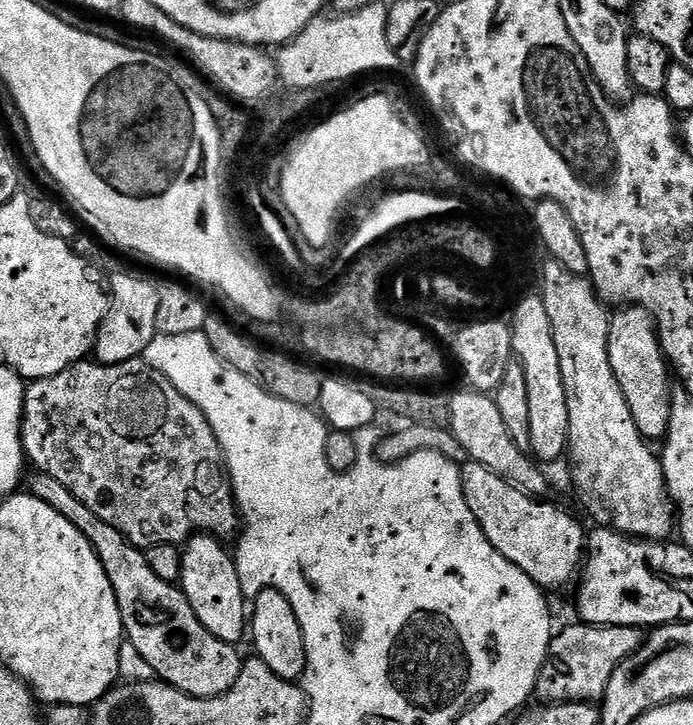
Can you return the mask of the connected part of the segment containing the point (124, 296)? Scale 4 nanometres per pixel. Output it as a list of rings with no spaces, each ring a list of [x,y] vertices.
[[[116,272],[110,276],[110,303],[104,321],[96,335],[94,356],[101,364],[117,364],[143,357],[152,339],[158,335],[155,314],[158,306],[157,285],[131,276],[128,272]]]

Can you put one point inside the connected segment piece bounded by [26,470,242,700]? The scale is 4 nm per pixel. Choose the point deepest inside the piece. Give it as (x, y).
(158, 620)

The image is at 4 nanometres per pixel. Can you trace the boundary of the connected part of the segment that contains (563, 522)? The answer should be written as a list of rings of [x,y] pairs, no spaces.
[[[468,462],[460,477],[466,502],[486,538],[518,570],[522,570],[540,588],[551,590],[577,579],[586,556],[586,528],[568,512],[547,499],[528,496],[522,489],[503,480],[486,466]]]

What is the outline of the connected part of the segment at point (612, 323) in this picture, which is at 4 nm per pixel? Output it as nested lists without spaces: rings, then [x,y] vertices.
[[[624,306],[613,311],[608,321],[608,353],[610,370],[614,370],[618,386],[622,386],[622,394],[626,398],[626,406],[630,406],[634,426],[638,426],[645,440],[663,441],[670,418],[670,365],[660,346],[658,329],[652,315],[644,308],[635,306]]]

